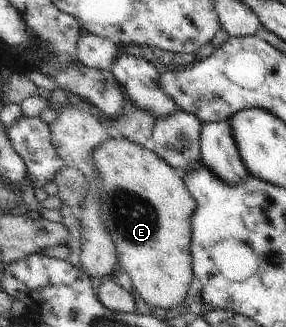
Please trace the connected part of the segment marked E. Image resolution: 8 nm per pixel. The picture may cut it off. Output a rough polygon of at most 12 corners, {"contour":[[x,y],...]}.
{"contour":[[116,133],[92,161],[120,266],[146,303],[187,300],[197,198]]}

